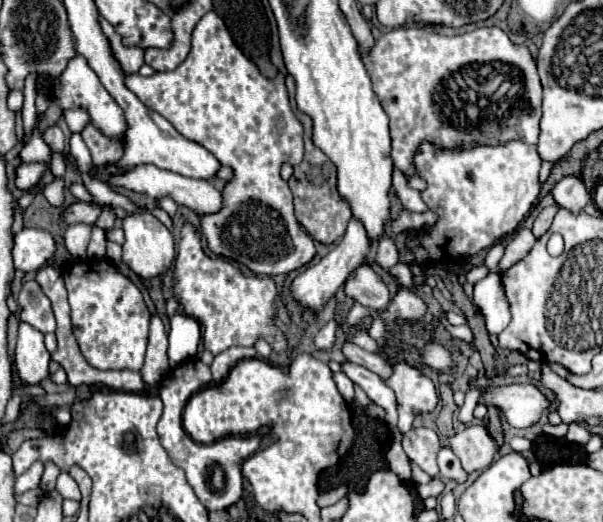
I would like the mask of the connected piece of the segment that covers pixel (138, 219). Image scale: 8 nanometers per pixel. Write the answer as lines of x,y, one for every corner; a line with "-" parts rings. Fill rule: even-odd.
130,214
128,218
122,220
122,228
124,228
124,236
126,242
122,246
124,250
124,262
142,278
158,278
162,274
166,274
172,268
174,262
174,236
168,232
168,228
154,218
152,214

